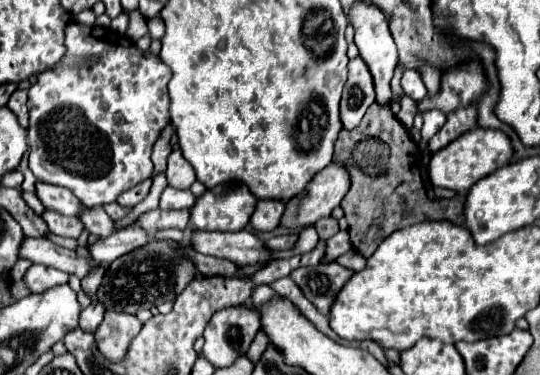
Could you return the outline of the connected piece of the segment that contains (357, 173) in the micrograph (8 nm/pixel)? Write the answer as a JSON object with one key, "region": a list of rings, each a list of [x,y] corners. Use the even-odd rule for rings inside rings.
{"region":[[[370,105],[360,129],[340,131],[332,159],[342,163],[350,175],[350,189],[342,199],[342,209],[348,219],[350,241],[358,253],[370,257],[392,231],[424,219],[464,219],[464,199],[428,199],[420,175],[420,149],[390,111],[390,105]]]}

